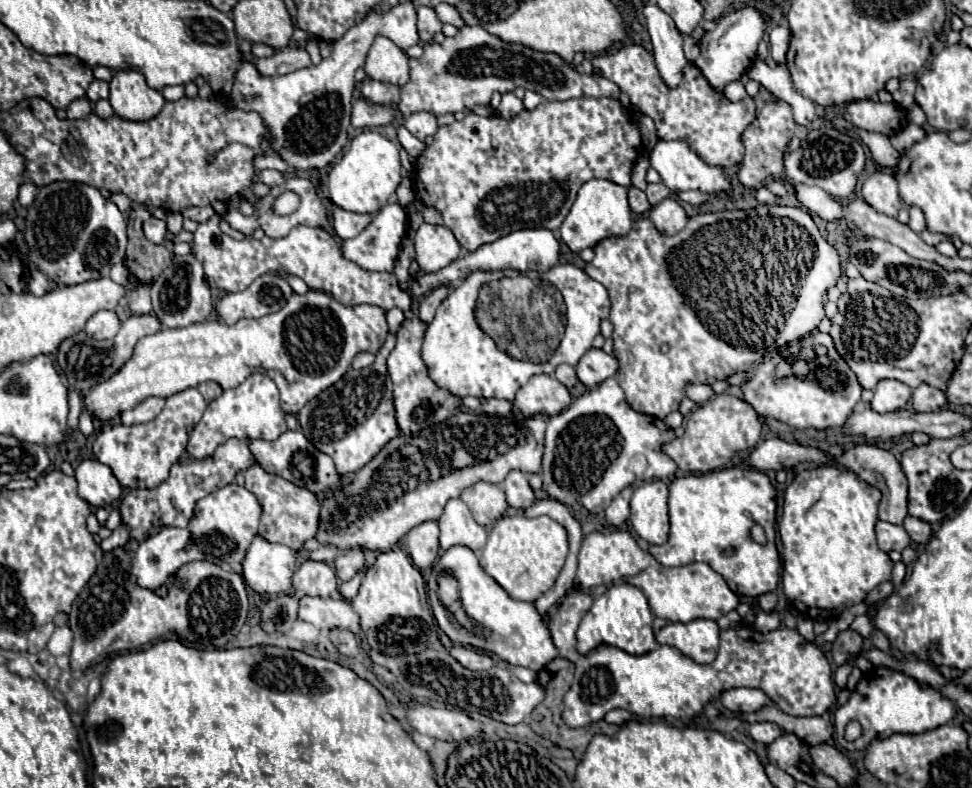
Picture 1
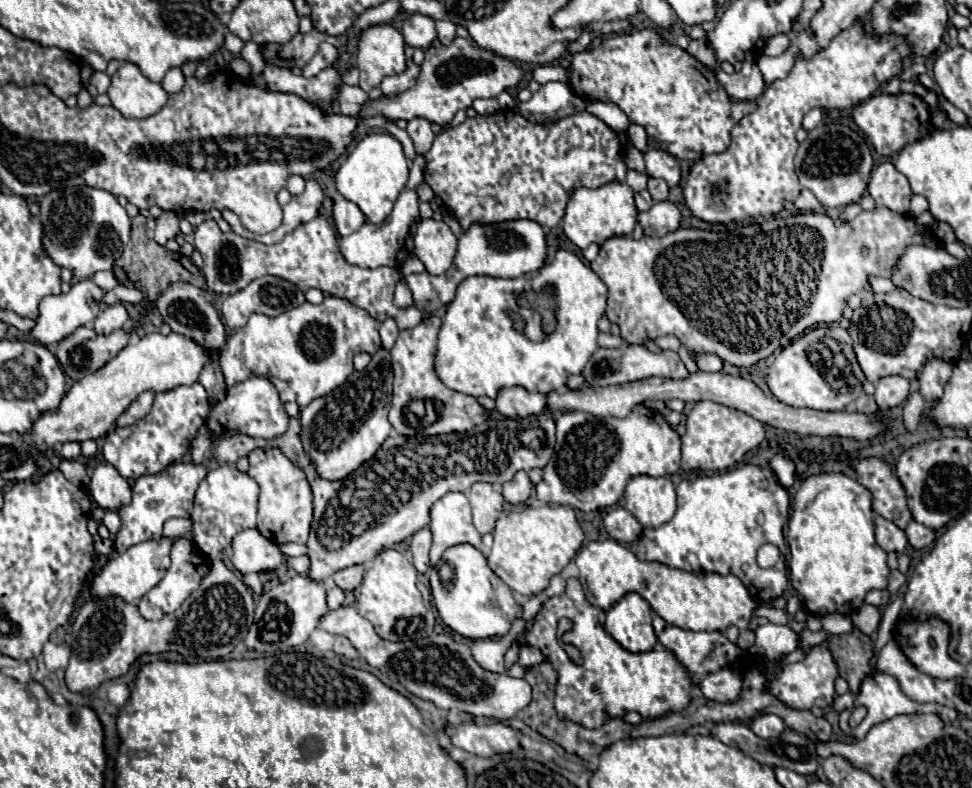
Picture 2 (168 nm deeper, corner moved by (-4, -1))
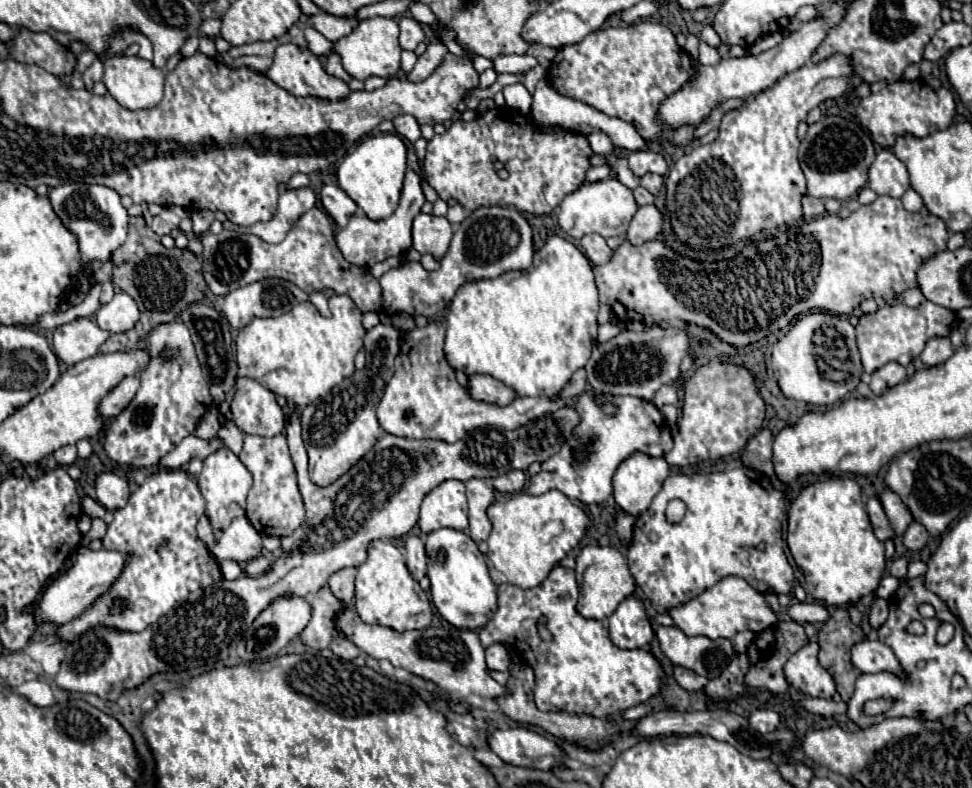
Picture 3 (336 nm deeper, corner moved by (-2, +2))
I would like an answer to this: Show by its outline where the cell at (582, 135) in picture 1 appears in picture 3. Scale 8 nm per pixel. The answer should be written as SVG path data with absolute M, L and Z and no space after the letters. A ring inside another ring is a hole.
M508 107L504 109L490 109L482 115L478 115L474 121L454 121L452 127L442 133L434 135L432 141L428 141L426 147L426 159L424 159L424 177L430 183L430 187L438 193L440 199L458 201L464 209L474 211L478 207L492 207L492 205L504 205L514 207L524 213L532 215L550 215L562 199L576 191L586 181L586 171L592 167L588 161L594 155L590 149L588 137L582 133L554 133L554 131L538 131L534 125L528 123L528 119ZM494 161L504 163L504 169L508 171L506 179L500 179Z

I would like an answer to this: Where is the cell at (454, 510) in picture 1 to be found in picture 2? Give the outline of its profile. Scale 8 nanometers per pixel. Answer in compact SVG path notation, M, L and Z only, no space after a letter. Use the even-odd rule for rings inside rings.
M448 492L430 508L430 524L432 532L432 550L430 564L435 567L442 552L456 544L472 544L480 548L482 538L472 524L472 512L466 496L462 492Z

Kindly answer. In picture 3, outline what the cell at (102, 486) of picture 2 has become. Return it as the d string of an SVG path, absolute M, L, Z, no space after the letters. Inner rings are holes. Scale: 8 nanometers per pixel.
M102 471L96 475L96 499L100 505L104 505L110 511L116 511L128 503L130 487L128 479L120 477L112 471Z

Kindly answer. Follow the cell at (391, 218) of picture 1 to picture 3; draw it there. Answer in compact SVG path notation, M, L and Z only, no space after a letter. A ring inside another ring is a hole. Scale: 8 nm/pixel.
M408 169L404 187L402 187L402 195L400 195L400 203L388 219L372 221L368 217L352 217L348 227L344 227L336 233L336 245L342 251L344 259L352 265L370 269L388 257L404 255L412 247L412 221L420 213L420 207L424 205L424 201L426 199L424 199L422 187L420 187L420 177Z

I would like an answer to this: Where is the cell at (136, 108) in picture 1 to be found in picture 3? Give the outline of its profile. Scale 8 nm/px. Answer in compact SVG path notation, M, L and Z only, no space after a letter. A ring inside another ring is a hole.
M114 57L104 59L104 85L108 93L130 111L138 109L152 109L160 105L164 95L164 71L156 69L150 61L144 61L140 57Z

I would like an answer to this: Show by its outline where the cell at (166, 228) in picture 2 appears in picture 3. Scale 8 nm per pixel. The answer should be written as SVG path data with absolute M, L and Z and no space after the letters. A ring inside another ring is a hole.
M166 205L160 215L154 217L152 221L152 231L158 235L168 235L172 229L178 229L178 223L186 217L186 211L176 205Z

